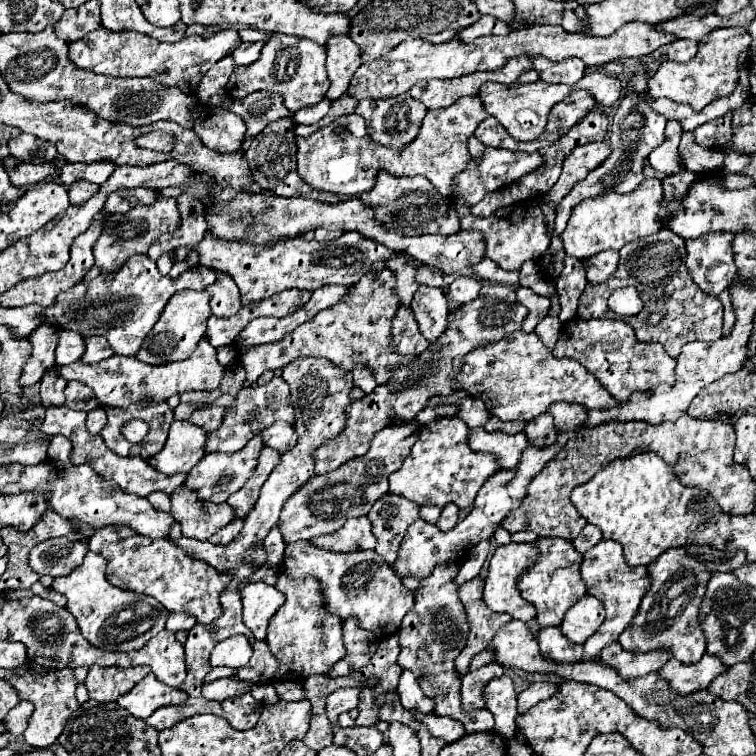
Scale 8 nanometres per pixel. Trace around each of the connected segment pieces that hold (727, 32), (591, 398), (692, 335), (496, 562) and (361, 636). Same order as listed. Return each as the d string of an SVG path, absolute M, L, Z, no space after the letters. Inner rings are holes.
M716 28L706 34L698 44L698 54L690 62L664 62L658 72L650 78L648 88L654 98L670 98L678 104L688 104L696 112L708 106L720 96L728 96L738 82L738 54L746 50L752 42L752 36L744 28Z
M522 330L512 332L498 342L470 350L452 384L452 390L466 390L470 396L478 396L484 400L488 412L504 422L528 422L546 412L554 402L582 404L588 410L610 408L610 404L616 404L616 400L598 384L598 380L594 380L594 376L590 376L576 360L552 356L538 334L526 334Z
M678 268L674 276L670 276L670 312L664 312L666 318L662 318L662 324L658 328L650 328L646 320L638 320L638 340L650 342L650 340L670 340L670 348L666 352L674 358L678 358L680 348L694 340L706 340L714 342L722 334L722 302L718 296L712 296L702 292L694 280L688 274L688 268ZM646 324L646 328L642 328Z
M506 544L506 546L498 546L492 560L490 560L490 572L488 572L488 580L484 586L484 600L488 604L488 608L492 608L494 612L504 612L510 614L516 620L522 622L530 622L536 616L536 608L522 600L520 592L516 590L516 582L518 576L522 576L522 570L526 570L530 566L530 560L534 560L534 546L532 544Z
M348 618L344 622L344 646L346 646L346 656L336 662L326 676L346 676L352 670L358 670L364 666L364 662L370 662L372 654L376 652L378 640L372 632L362 630L356 618Z

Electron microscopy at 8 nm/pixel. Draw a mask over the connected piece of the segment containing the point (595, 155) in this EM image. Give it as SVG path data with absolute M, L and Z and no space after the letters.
M592 142L578 146L566 160L562 168L562 176L558 182L550 188L548 196L542 202L542 214L546 218L548 226L548 236L554 236L554 218L556 218L556 208L562 202L562 198L578 184L584 180L594 168L598 168L606 158L610 156L610 146L606 142Z

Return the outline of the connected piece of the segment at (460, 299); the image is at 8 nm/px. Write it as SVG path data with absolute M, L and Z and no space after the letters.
M458 276L450 288L448 288L448 298L456 304L466 304L478 298L482 288L482 282L474 276Z

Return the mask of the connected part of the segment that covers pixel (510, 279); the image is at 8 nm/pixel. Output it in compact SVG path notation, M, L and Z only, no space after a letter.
M484 258L482 262L478 262L472 270L480 280L502 282L502 284L516 284L518 282L518 272L506 272L498 264L494 264L490 258Z

